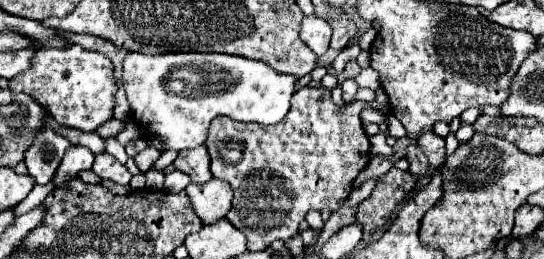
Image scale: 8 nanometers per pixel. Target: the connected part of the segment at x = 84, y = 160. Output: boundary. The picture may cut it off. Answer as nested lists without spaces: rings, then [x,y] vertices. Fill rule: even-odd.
[[[70,146],[68,154],[64,154],[62,162],[60,162],[60,170],[56,172],[54,178],[54,190],[60,188],[60,178],[70,180],[76,178],[82,170],[90,170],[94,162],[94,154],[88,148],[80,148],[80,146]]]

